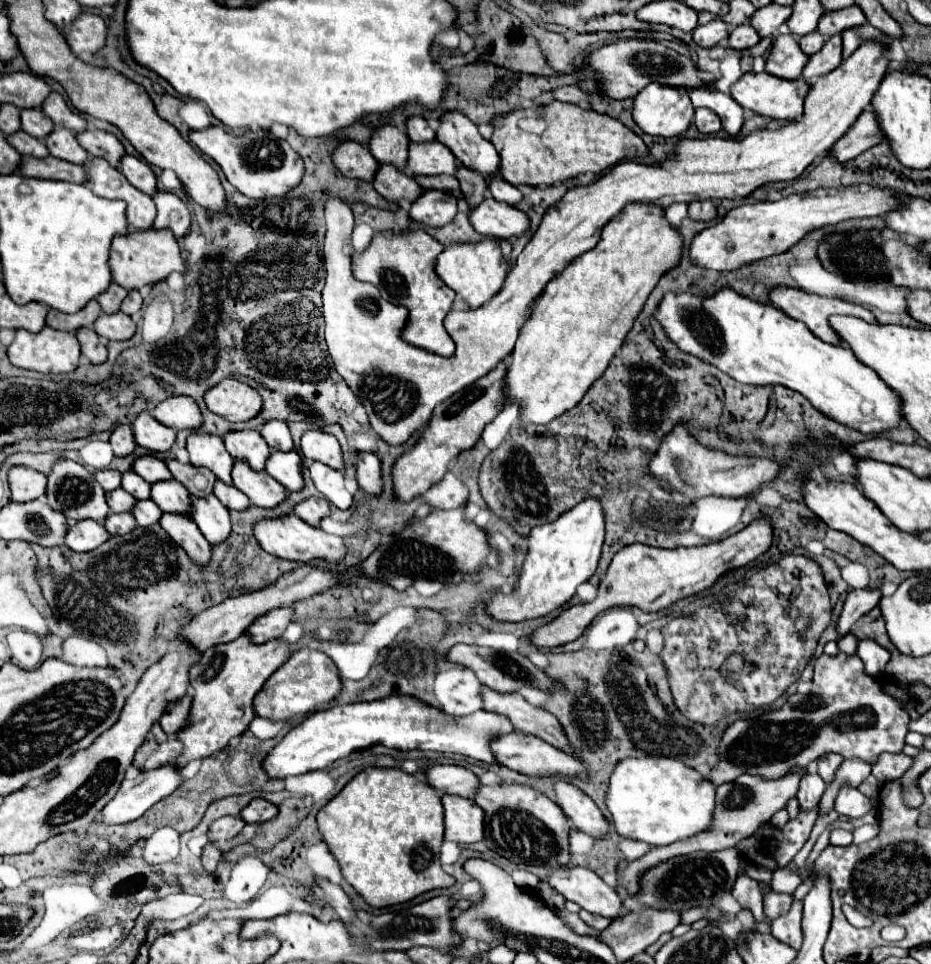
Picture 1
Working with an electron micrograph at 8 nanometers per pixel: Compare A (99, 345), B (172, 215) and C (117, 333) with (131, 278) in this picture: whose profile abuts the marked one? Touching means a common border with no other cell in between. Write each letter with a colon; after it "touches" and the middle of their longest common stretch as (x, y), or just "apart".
A: apart
B: touches (166, 229)
C: apart

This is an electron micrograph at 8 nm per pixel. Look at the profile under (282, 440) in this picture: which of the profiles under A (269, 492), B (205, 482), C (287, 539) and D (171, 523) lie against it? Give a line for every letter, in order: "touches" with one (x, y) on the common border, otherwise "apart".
A: apart
B: apart
C: apart
D: apart

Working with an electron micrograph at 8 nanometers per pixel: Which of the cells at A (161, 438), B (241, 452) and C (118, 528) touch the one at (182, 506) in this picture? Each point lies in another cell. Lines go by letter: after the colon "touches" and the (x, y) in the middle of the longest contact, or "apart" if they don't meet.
A: apart
B: apart
C: apart

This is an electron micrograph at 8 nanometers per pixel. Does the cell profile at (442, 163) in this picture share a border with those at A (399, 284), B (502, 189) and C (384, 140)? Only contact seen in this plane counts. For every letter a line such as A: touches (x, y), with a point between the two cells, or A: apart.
A: apart
B: apart
C: touches (407, 155)

